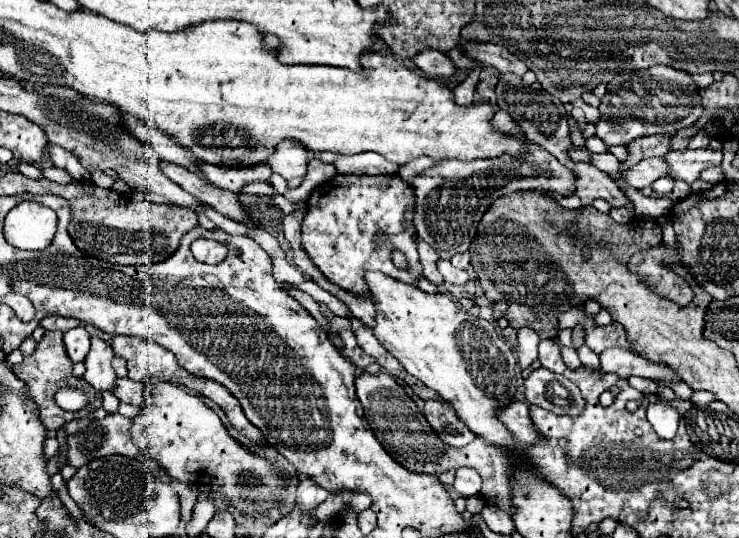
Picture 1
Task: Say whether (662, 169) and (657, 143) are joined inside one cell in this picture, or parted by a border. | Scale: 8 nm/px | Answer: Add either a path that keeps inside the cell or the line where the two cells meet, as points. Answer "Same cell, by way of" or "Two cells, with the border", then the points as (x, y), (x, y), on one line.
Two cells, with the border (620, 172), (628, 172), (628, 170), (631, 170), (633, 167), (635, 167), (635, 165), (638, 165), (642, 160), (645, 160), (646, 158), (665, 156)

